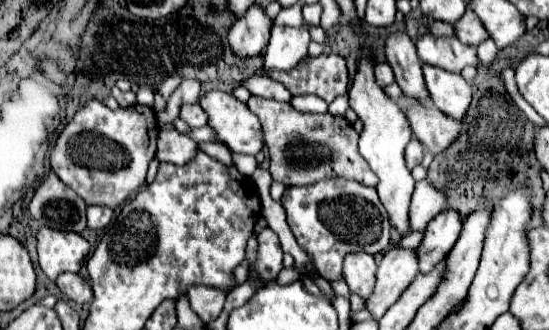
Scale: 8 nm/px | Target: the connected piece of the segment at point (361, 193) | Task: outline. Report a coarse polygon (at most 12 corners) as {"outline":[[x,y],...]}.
{"outline":[[350,179],[288,187],[298,245],[328,281],[348,253],[386,251],[374,187]]}

